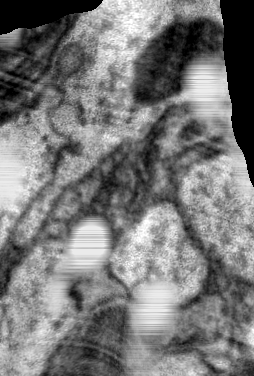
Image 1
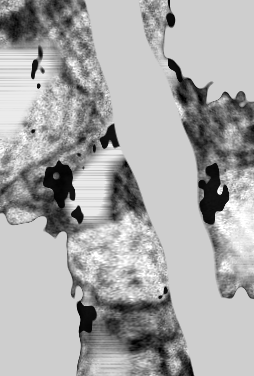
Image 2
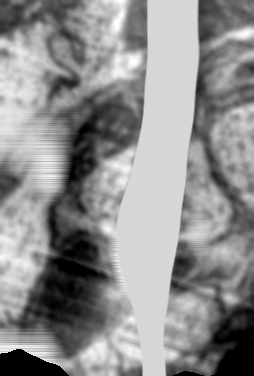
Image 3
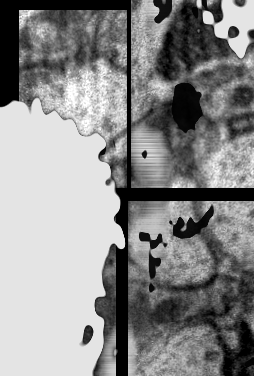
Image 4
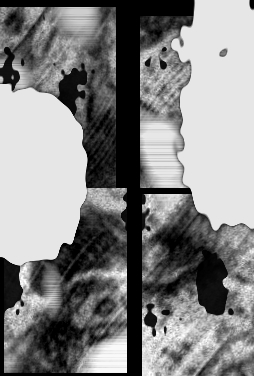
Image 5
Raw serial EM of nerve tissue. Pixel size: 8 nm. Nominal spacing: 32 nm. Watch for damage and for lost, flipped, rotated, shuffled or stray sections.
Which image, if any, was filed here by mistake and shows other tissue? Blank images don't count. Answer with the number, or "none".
none

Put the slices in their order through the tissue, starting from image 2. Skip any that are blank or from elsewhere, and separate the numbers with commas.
2, 4, 5, 3, 1

